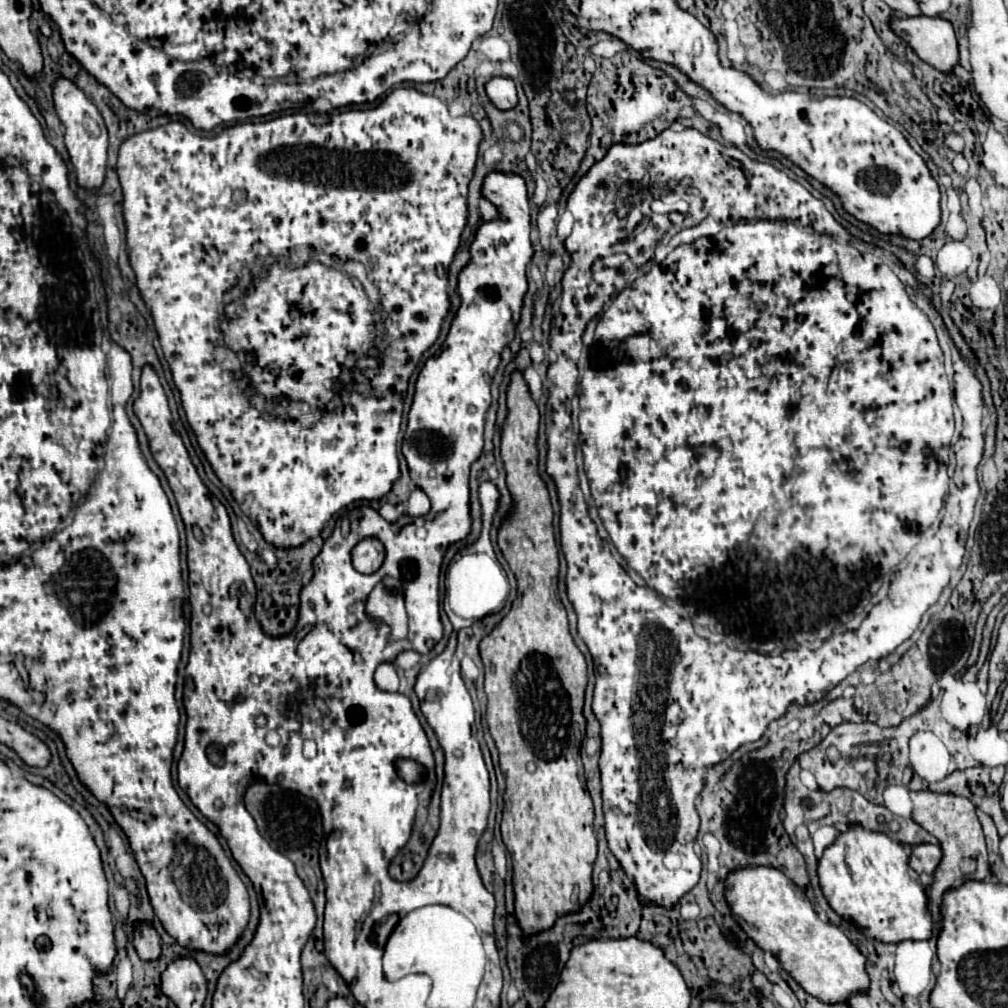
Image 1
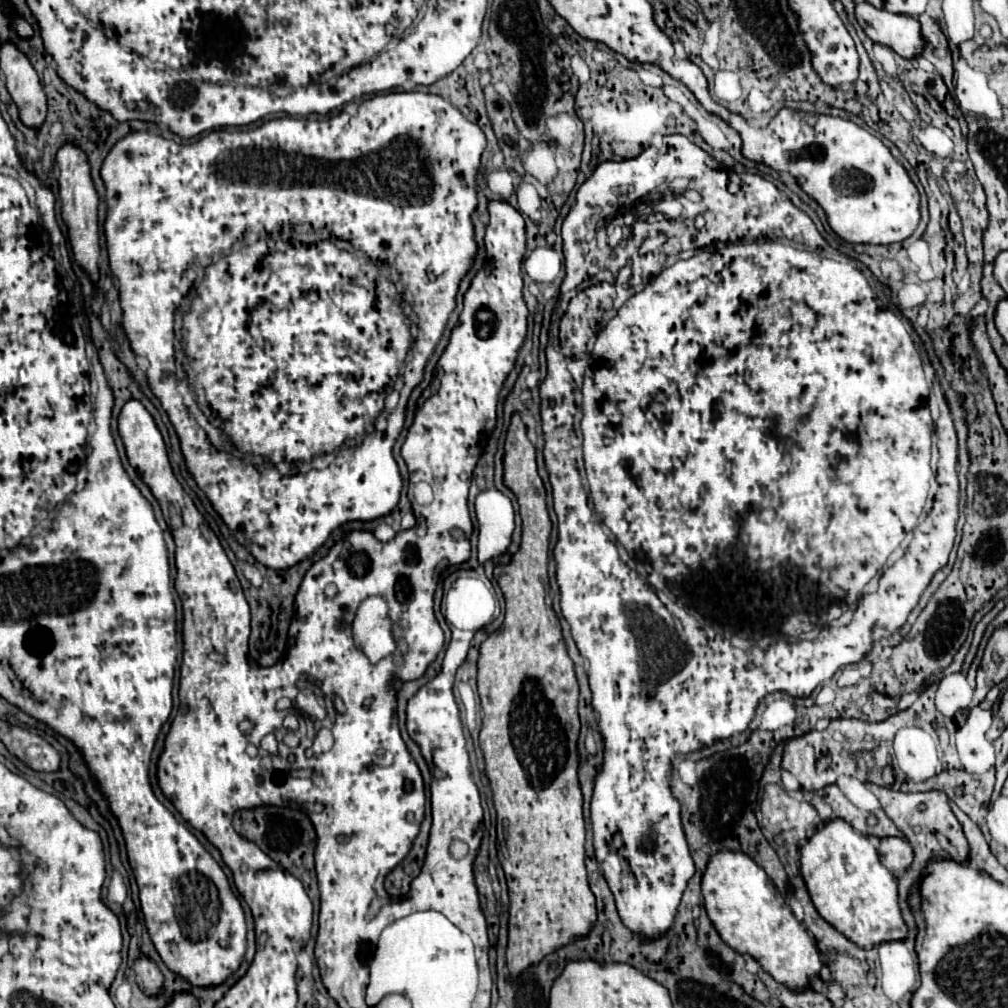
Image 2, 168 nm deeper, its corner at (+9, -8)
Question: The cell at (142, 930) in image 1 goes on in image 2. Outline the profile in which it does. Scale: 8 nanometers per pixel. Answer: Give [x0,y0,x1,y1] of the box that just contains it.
[133,957,163,995]

